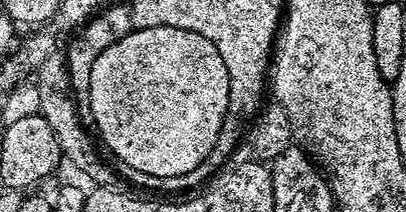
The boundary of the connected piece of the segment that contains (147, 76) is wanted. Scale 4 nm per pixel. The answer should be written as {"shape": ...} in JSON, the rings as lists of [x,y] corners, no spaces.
{"shape":[[[152,27],[151,29],[134,29],[126,37],[120,39],[96,59],[91,73],[90,85],[90,117],[94,125],[98,128],[98,133],[102,136],[102,141],[126,164],[127,170],[135,169],[144,171],[144,175],[156,175],[157,177],[175,177],[184,175],[200,163],[212,151],[216,139],[220,135],[220,127],[226,118],[228,111],[228,67],[224,67],[224,59],[220,59],[220,51],[204,35],[196,35],[192,31],[180,31],[172,27]]]}

